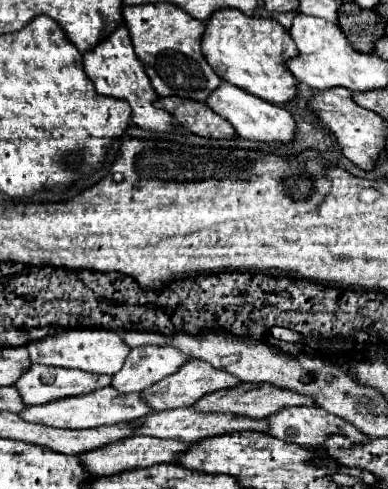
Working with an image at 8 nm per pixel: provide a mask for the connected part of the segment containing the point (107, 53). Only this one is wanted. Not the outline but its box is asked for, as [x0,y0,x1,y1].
[84,25,176,133]

